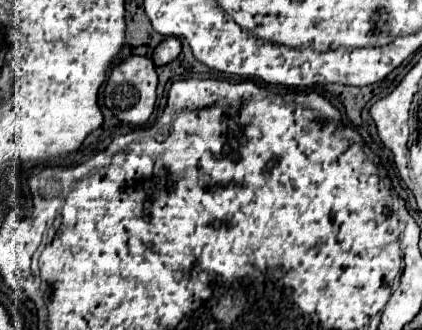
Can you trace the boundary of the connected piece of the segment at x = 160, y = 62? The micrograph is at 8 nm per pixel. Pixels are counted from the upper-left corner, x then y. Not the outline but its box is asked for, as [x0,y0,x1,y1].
[153,38,181,66]

